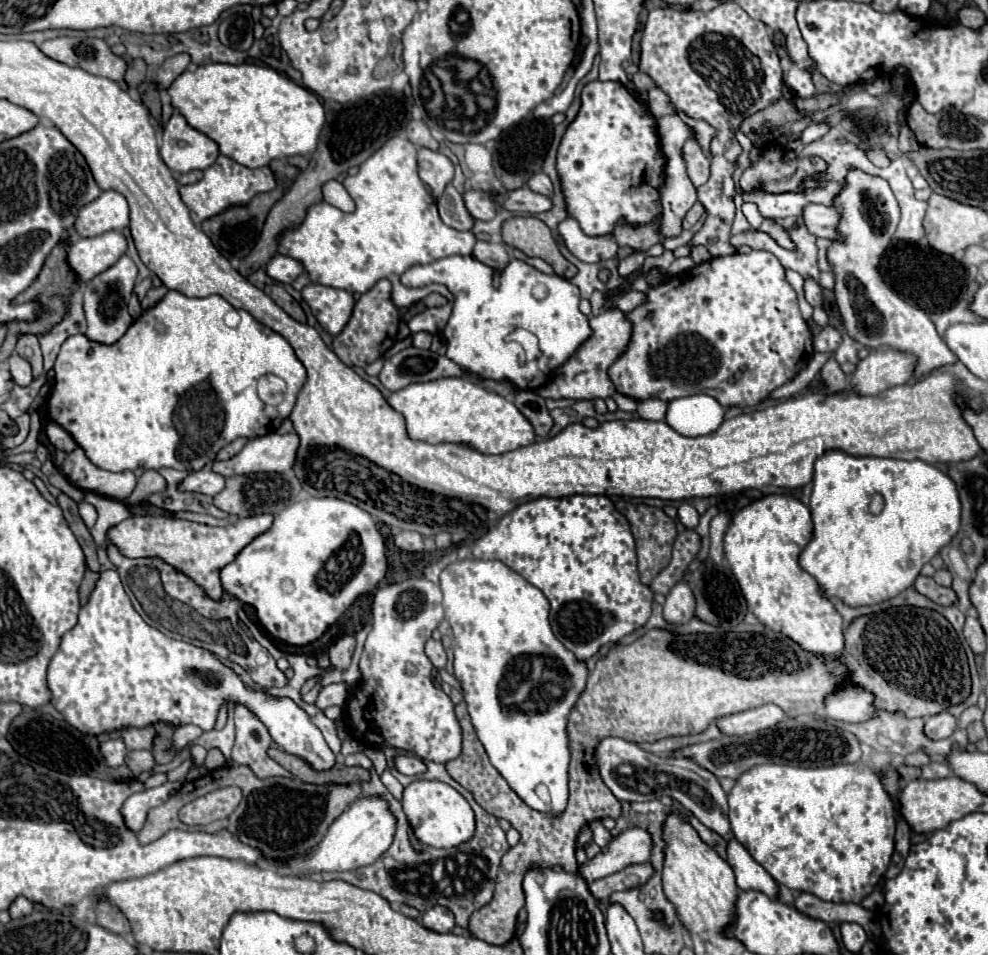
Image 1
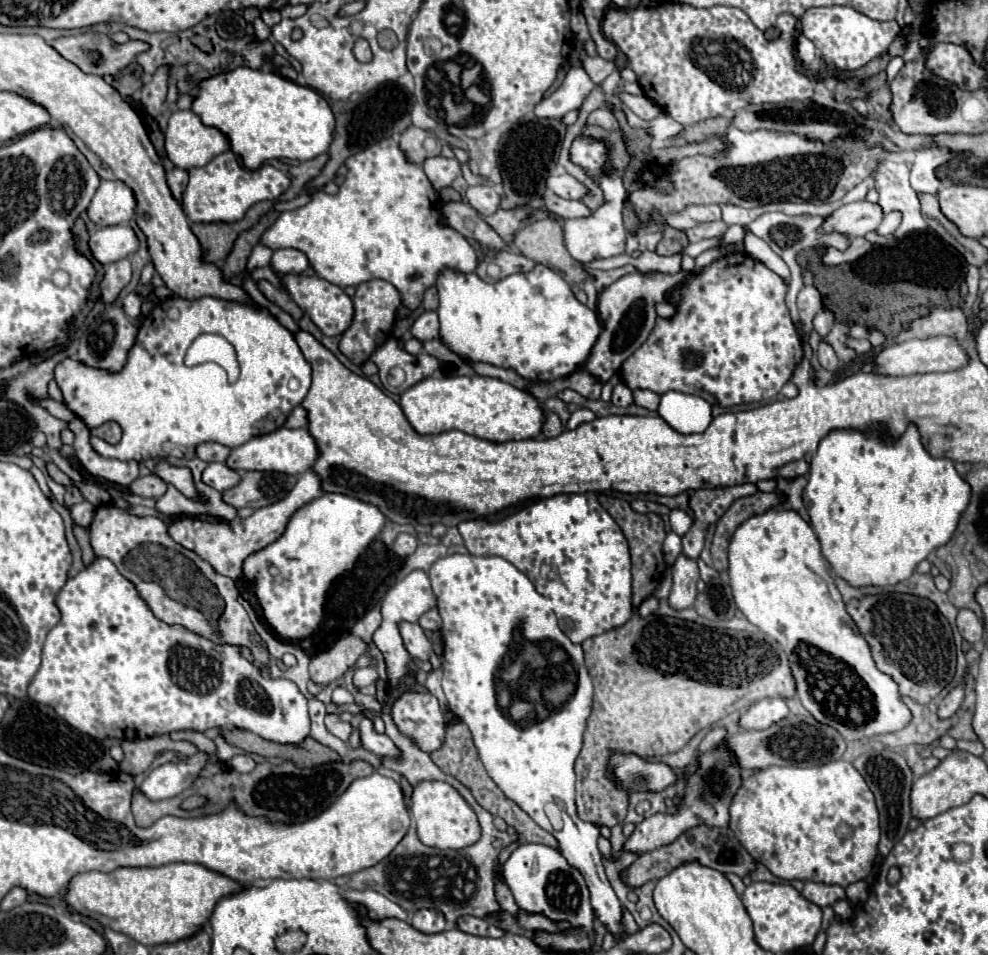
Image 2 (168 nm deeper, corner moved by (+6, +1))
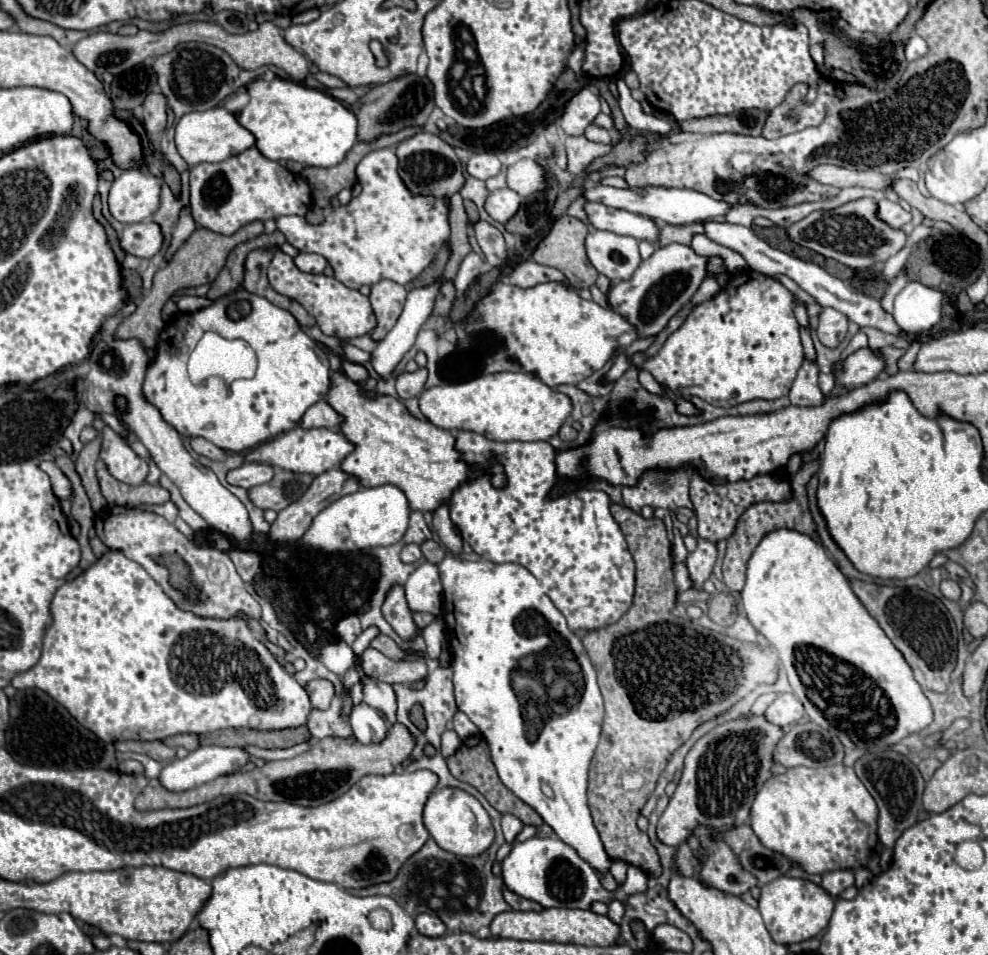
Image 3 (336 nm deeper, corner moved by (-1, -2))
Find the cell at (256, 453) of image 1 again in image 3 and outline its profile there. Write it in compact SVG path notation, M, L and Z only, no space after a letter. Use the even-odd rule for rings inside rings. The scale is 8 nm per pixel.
M296 427L292 431L286 431L272 441L266 441L252 451L244 455L244 461L248 463L266 463L270 467L294 471L294 473L308 473L308 475L320 475L328 469L334 469L342 463L342 459L352 451L354 447L346 441L346 437L340 431L332 429L302 429Z

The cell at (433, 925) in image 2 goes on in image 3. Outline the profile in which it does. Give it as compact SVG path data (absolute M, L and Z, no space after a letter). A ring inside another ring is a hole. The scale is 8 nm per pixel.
M422 913L416 917L416 929L418 929L418 933L422 933L426 937L440 937L440 935L446 935L446 931L448 931L440 917L428 915L428 913Z

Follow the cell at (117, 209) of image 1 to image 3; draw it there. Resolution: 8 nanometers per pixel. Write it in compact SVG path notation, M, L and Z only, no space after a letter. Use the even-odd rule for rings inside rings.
M138 169L124 171L118 179L114 179L110 195L108 195L110 215L120 223L133 223L125 224L125 227L126 225L134 225L134 223L142 223L140 221L148 221L160 205L160 183L162 183L162 179L152 173L144 173Z

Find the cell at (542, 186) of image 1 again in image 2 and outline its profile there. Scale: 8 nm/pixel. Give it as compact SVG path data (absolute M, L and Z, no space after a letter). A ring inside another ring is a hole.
M561 174L561 176L549 176L547 178L547 188L553 190L557 196L561 198L571 198L571 200L581 200L583 196L589 194L589 190L575 180L569 174Z

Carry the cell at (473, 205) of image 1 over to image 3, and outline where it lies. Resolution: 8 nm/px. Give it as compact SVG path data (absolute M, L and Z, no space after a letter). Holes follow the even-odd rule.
M498 189L498 191L492 191L484 203L484 209L486 213L498 221L498 223L506 223L520 207L520 195L514 193L512 189Z

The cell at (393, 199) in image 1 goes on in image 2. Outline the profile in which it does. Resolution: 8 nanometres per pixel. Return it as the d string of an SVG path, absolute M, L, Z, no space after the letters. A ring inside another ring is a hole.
M391 138L375 142L375 146L369 146L367 150L361 150L359 154L347 158L345 166L349 168L349 172L335 196L317 192L313 200L303 208L281 212L275 224L261 236L261 244L269 246L271 250L295 248L305 252L317 276L339 288L359 286L361 282L373 278L387 280L401 292L403 304L409 308L417 308L423 298L423 292L435 284L443 270L451 268L463 274L471 274L477 268L477 254L473 246L459 232L441 224L441 204L435 190L431 212L433 186L421 166L409 164L405 160L405 154L401 152L397 142L393 142Z

